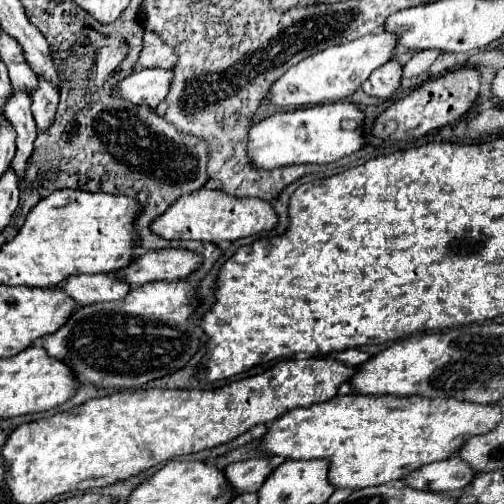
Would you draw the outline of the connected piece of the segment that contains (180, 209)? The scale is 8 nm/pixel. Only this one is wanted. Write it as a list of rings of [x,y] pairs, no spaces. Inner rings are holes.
[[[200,188],[192,194],[180,196],[168,210],[150,224],[150,230],[166,240],[200,240],[200,242],[234,242],[264,230],[272,230],[278,218],[270,202],[258,198],[234,198],[220,190]]]

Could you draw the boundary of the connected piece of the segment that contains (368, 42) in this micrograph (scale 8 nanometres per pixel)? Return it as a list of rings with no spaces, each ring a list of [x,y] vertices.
[[[374,34],[364,36],[346,44],[330,46],[314,56],[304,58],[296,66],[292,66],[282,78],[278,78],[268,92],[268,102],[282,108],[300,108],[306,104],[324,104],[324,102],[336,102],[352,96],[360,84],[374,72],[378,66],[386,64],[392,58],[392,50],[396,48],[396,36],[394,34]]]

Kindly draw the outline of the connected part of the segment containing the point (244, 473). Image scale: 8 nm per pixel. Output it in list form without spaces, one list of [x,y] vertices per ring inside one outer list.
[[[250,458],[244,462],[234,462],[224,468],[226,484],[234,494],[258,492],[262,482],[272,472],[268,458]]]

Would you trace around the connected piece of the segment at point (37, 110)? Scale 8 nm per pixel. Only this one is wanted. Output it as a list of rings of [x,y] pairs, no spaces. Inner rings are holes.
[[[38,76],[38,86],[36,86],[36,90],[32,90],[30,98],[32,98],[32,114],[36,120],[36,126],[42,132],[50,126],[50,122],[54,118],[56,104],[58,104],[58,92],[48,80]]]

